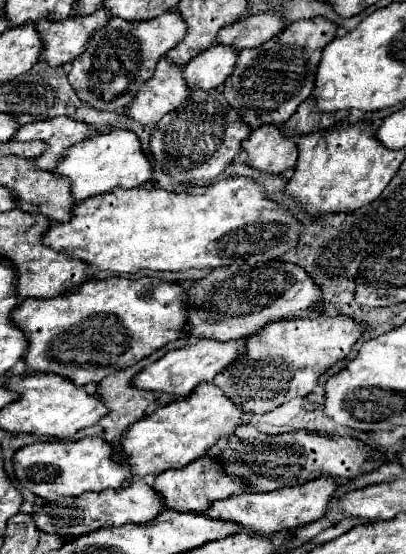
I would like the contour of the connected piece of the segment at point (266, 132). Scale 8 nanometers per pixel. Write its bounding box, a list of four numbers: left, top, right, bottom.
[242,124,298,174]

